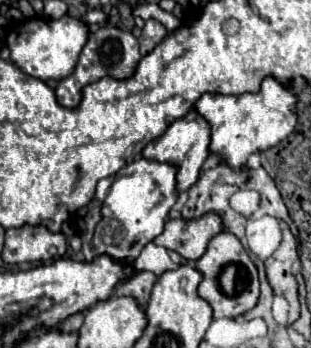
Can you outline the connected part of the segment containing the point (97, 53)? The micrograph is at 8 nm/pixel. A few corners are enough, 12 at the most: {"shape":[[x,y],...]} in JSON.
{"shape":[[92,32],[76,70],[56,86],[76,108],[82,88],[106,76],[130,78],[142,58],[132,32]]}

